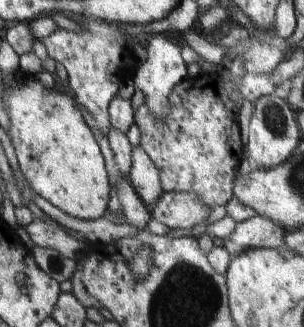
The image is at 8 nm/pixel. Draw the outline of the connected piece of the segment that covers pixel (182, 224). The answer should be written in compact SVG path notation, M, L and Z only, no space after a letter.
M186 192L163 193L149 210L152 218L162 222L169 229L187 228L187 230L203 222L211 212L210 208L205 208L200 197Z

